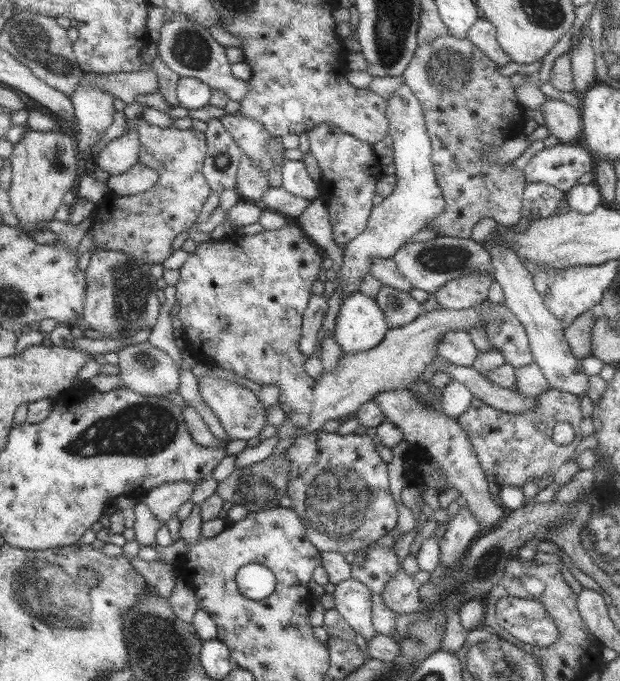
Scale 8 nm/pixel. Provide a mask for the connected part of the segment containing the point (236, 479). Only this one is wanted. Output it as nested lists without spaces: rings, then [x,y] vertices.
[[[284,453],[273,455],[265,460],[255,463],[251,467],[235,468],[227,478],[218,482],[215,495],[225,502],[240,505],[248,513],[257,513],[266,508],[278,506],[281,496],[284,495],[284,484],[287,484],[289,462],[285,460]]]

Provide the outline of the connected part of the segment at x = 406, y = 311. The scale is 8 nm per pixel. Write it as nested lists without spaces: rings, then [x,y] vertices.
[[[381,286],[373,300],[383,313],[385,326],[388,329],[409,324],[423,312],[421,304],[415,301],[409,293],[394,290],[389,286]]]

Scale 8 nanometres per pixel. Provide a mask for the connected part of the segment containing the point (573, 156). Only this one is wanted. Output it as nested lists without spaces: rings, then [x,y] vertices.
[[[581,143],[555,144],[543,148],[529,159],[523,168],[530,183],[544,182],[566,193],[585,172],[593,171],[594,160]]]

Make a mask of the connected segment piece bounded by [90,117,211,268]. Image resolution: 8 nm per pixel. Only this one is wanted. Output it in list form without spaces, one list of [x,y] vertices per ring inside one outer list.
[[[138,117],[138,162],[158,172],[157,182],[147,193],[116,197],[106,193],[104,203],[95,207],[96,214],[90,229],[96,250],[114,250],[141,261],[143,268],[161,264],[171,254],[171,240],[191,228],[201,212],[211,189],[202,175],[202,164],[207,156],[205,136],[201,132],[176,127],[153,126]]]

